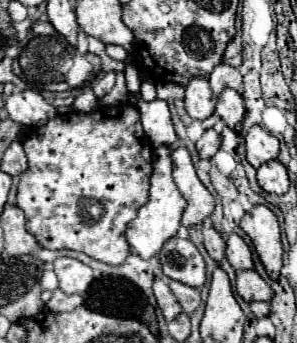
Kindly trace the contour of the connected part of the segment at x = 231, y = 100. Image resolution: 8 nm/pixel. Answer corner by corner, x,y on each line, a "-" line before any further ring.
223,89
223,93
217,99
217,107
215,113
233,129
237,121
243,119
245,107
243,107
243,97
233,91
233,89

